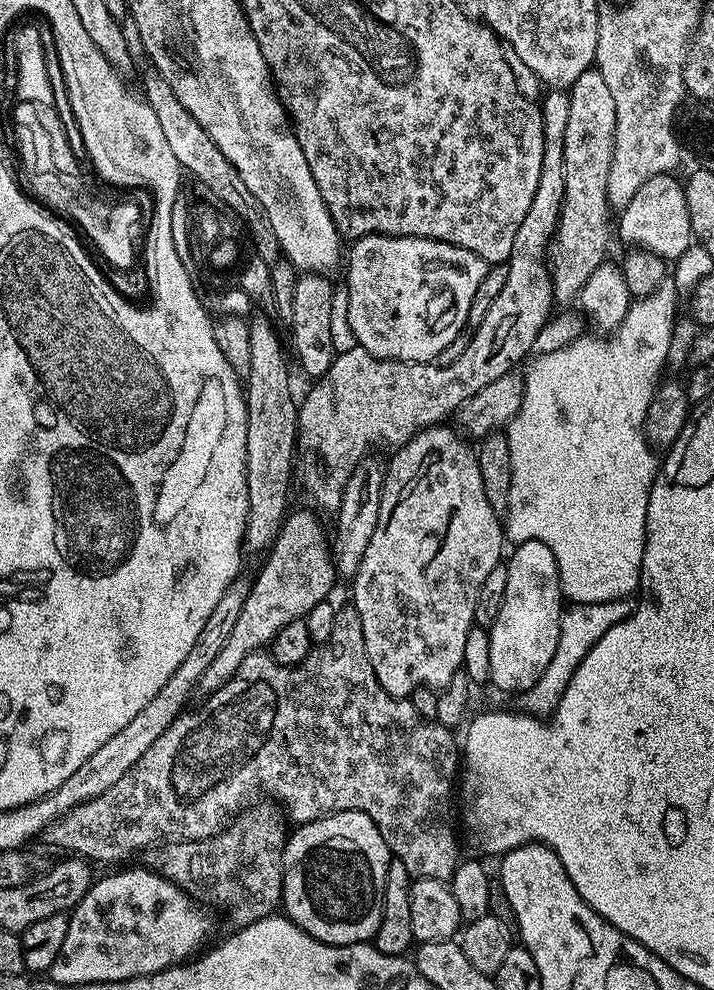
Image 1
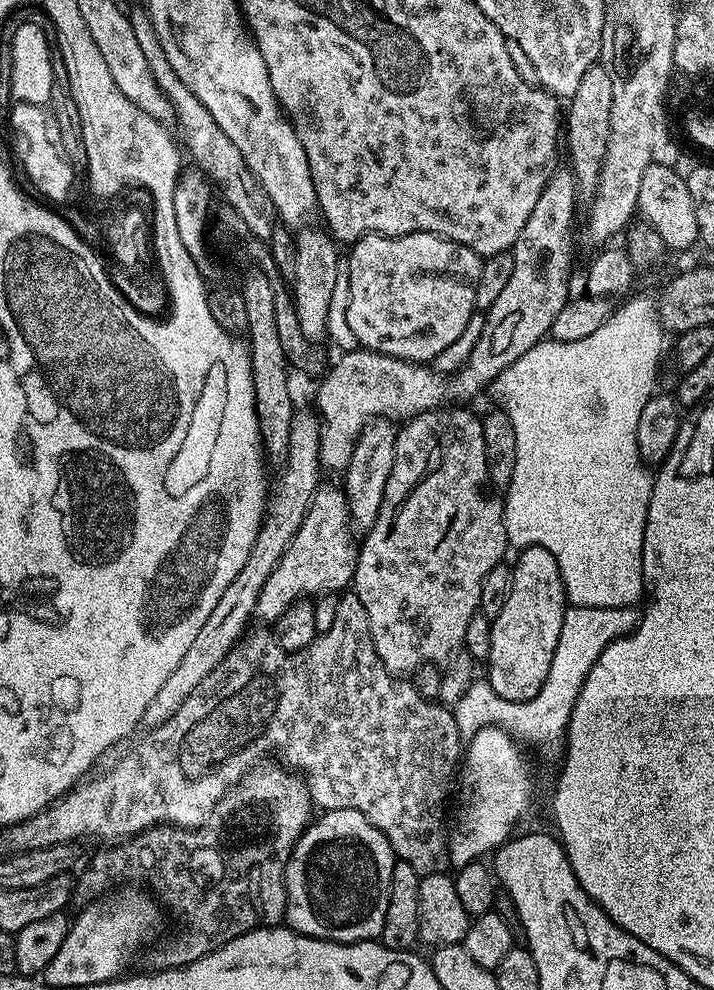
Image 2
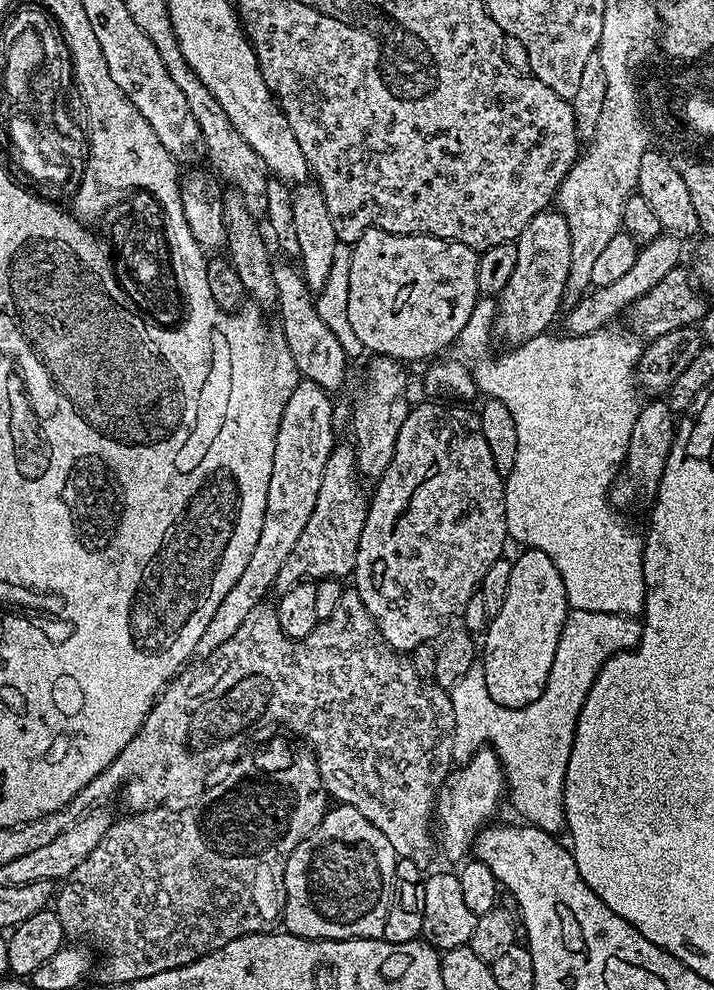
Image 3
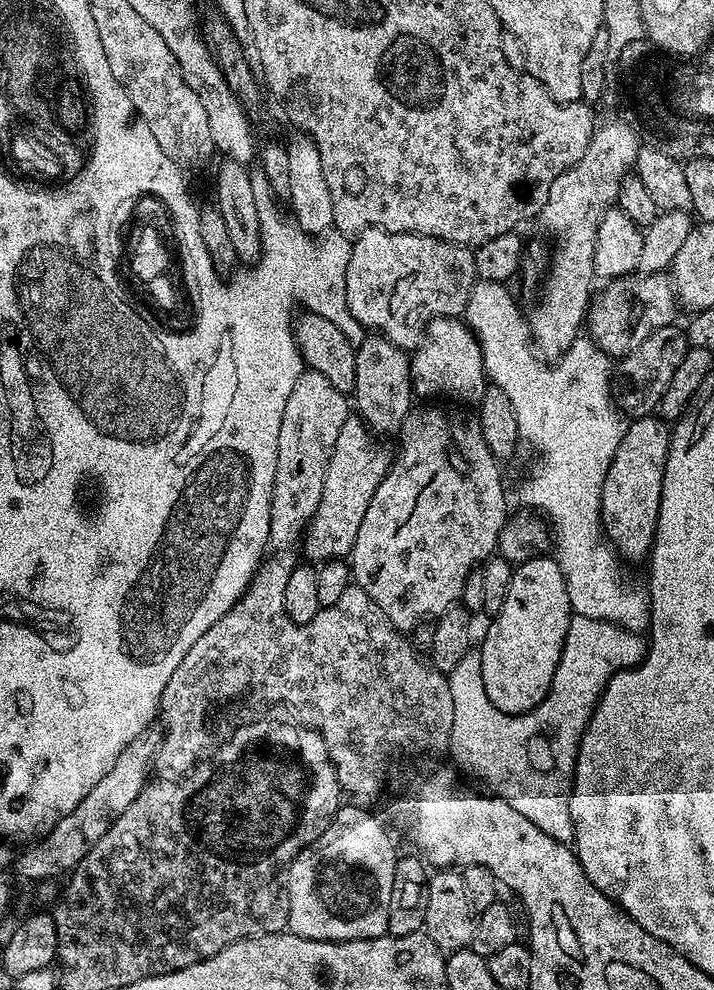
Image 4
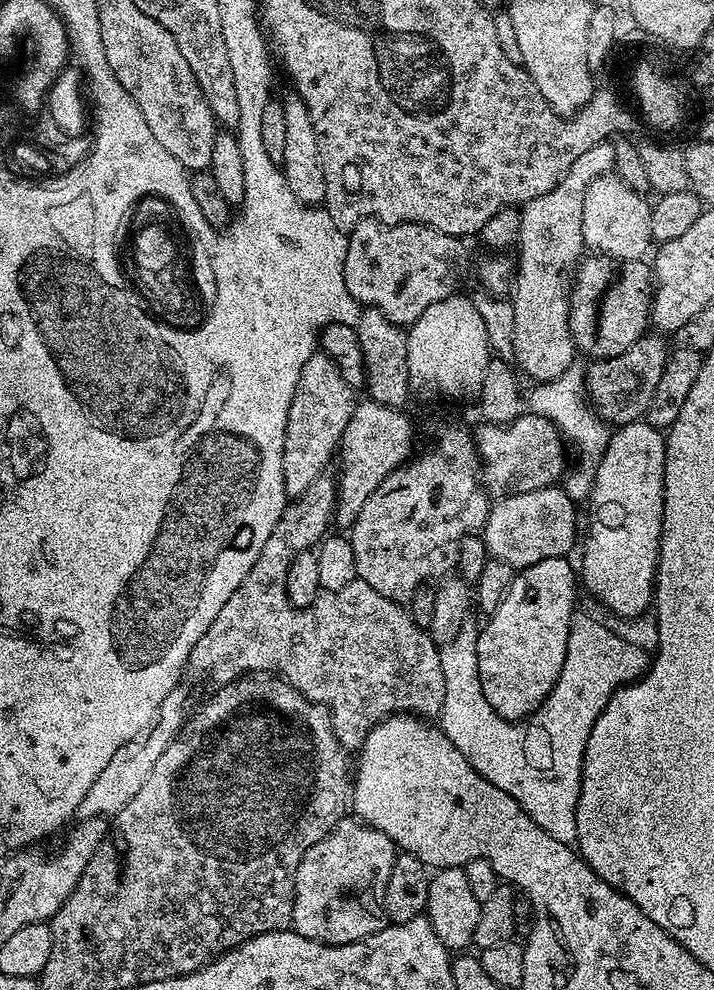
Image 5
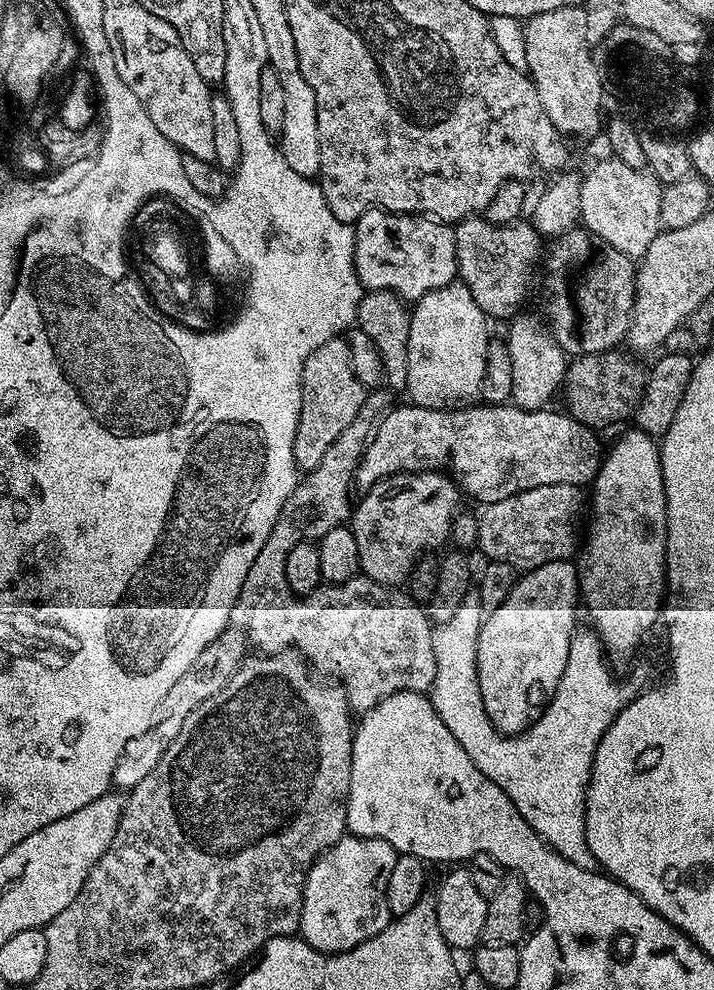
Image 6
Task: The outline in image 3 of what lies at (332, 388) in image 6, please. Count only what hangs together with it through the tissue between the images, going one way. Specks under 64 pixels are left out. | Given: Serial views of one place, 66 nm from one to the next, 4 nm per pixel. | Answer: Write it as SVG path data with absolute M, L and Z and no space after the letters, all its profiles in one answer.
M301 379L290 394L282 410L282 418L274 442L274 470L270 470L270 490L266 490L266 514L262 518L262 534L254 546L254 554L250 554L250 562L246 562L246 570L242 570L238 578L233 580L230 594L226 594L226 598L222 598L222 602L216 604L214 618L210 618L210 626L201 628L195 650L197 657L207 658L216 652L218 646L222 646L222 642L226 642L238 630L238 626L242 626L250 610L254 610L265 601L267 596L264 595L275 589L278 574L282 566L286 566L286 558L290 558L290 550L294 550L310 514L314 514L314 502L318 502L318 486L322 486L322 470L326 470L326 458L330 458L333 448L338 443L336 432L332 429L331 398L333 397L327 391L306 379Z

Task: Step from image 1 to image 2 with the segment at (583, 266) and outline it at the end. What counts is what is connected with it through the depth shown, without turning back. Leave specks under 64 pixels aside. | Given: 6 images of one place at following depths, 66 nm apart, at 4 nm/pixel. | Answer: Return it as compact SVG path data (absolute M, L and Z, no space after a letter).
M597 62L586 70L578 90L574 90L566 104L566 152L568 148L570 171L581 189L595 189L600 177L610 138L610 106L614 106L614 82L610 82L604 65Z

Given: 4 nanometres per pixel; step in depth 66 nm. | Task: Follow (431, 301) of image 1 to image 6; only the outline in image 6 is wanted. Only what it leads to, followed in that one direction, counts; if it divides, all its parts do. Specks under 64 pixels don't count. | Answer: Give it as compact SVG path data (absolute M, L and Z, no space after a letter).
M371 208L354 225L354 266L361 289L392 292L405 302L415 302L457 279L456 230L451 223L410 212Z

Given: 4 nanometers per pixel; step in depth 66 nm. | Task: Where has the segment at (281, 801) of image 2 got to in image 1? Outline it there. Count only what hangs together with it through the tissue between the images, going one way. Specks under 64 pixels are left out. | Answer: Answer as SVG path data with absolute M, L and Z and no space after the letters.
M264 803L268 804L241 811L216 836L165 843L154 863L155 871L177 884L193 900L213 910L221 908L233 929L245 928L273 915L282 904L285 817L275 803Z

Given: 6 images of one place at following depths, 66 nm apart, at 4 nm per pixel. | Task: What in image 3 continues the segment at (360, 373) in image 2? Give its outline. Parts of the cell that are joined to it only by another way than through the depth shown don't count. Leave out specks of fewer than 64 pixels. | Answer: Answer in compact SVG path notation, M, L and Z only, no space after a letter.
M545 210L534 214L514 241L517 261L514 274L498 297L498 311L494 325L495 343L511 350L536 335L547 333L552 319L560 310L560 302L567 291L570 272L570 228L559 210Z

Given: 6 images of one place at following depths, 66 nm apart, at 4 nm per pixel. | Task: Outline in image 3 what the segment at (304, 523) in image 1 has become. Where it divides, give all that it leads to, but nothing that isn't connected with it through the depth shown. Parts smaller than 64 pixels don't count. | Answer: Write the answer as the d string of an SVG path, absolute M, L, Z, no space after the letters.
M340 442L326 458L326 470L322 470L322 486L318 486L318 502L314 502L314 514L310 514L302 535L286 566L276 579L277 593L290 590L290 586L305 582L319 582L333 578L351 577L356 571L358 542L362 538L362 526L366 526L369 497L360 489L361 477L356 470L356 449L351 443Z

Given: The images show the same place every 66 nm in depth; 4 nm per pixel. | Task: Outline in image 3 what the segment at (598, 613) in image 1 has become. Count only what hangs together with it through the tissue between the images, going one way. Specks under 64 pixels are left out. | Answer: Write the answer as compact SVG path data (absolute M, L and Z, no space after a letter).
M571 609L562 626L562 634L558 638L558 650L554 654L554 666L550 670L546 690L542 698L538 698L538 702L530 702L530 706L525 708L507 708L494 702L494 698L490 698L490 690L486 690L483 663L472 664L470 670L466 670L466 674L462 674L462 678L458 678L458 682L450 690L454 706L453 761L463 766L475 752L490 746L504 770L507 799L512 799L513 806L524 815L521 817L532 827L540 828L544 832L563 833L566 828L564 823L566 766L570 762L570 750L574 746L578 714L586 702L586 694L590 694L590 686L594 686L594 678L598 678L600 667L619 652L639 648L643 629L643 623L635 616L598 614L598 610Z

